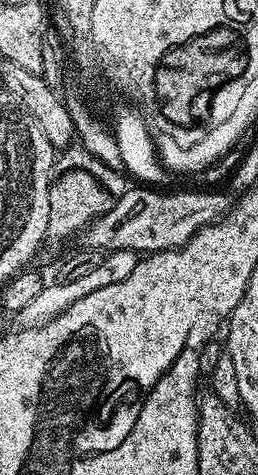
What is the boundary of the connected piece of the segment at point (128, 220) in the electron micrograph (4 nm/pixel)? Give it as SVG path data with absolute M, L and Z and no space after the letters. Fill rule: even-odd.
M135 185L127 189L123 196L107 213L95 219L86 228L86 246L93 251L133 251L150 253L168 251L183 247L201 230L229 210L229 199L218 195L218 190L171 191L166 195L163 189L152 189L147 185Z

